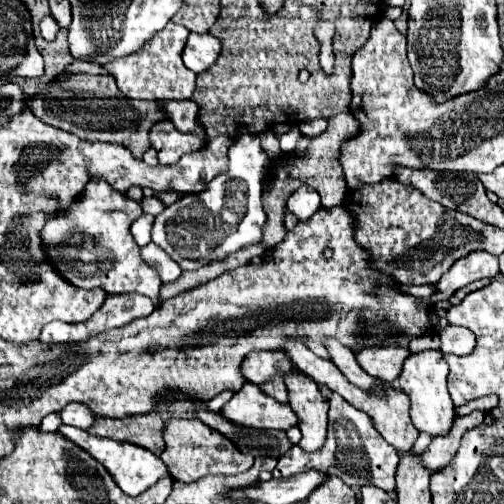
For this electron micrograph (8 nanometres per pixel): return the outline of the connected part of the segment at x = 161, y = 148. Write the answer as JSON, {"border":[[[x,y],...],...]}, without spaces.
{"border":[[[169,120],[157,122],[151,132],[151,148],[159,154],[159,164],[175,164],[183,154],[197,152],[203,148],[203,140],[191,134],[179,132],[175,126],[171,126]]]}

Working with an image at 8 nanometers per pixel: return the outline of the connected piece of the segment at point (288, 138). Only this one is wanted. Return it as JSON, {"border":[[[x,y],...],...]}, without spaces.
{"border":[[[291,126],[291,130],[279,138],[279,142],[281,142],[281,150],[283,150],[283,152],[291,152],[291,150],[295,150],[295,146],[297,146],[297,142],[299,142],[301,136],[303,136],[301,130],[299,130],[297,126]]]}

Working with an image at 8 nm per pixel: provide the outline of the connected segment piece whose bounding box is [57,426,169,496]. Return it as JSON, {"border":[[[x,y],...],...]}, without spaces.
{"border":[[[59,426],[57,432],[65,438],[69,438],[73,444],[77,444],[79,448],[87,450],[101,466],[105,466],[105,470],[111,474],[111,478],[115,480],[115,484],[127,494],[127,496],[139,496],[143,494],[149,486],[153,486],[159,478],[169,476],[167,474],[167,466],[163,464],[163,460],[159,456],[155,456],[151,450],[129,444],[129,442],[117,442],[117,440],[109,440],[109,438],[101,438],[101,436],[93,436],[85,430],[79,430],[75,426]]]}

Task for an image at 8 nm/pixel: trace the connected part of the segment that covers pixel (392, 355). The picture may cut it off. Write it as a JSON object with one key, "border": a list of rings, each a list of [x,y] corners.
{"border":[[[373,346],[373,348],[365,348],[361,350],[355,358],[359,362],[359,366],[375,378],[383,378],[385,382],[393,382],[399,374],[401,374],[401,366],[403,360],[409,356],[411,352],[403,346]]]}

